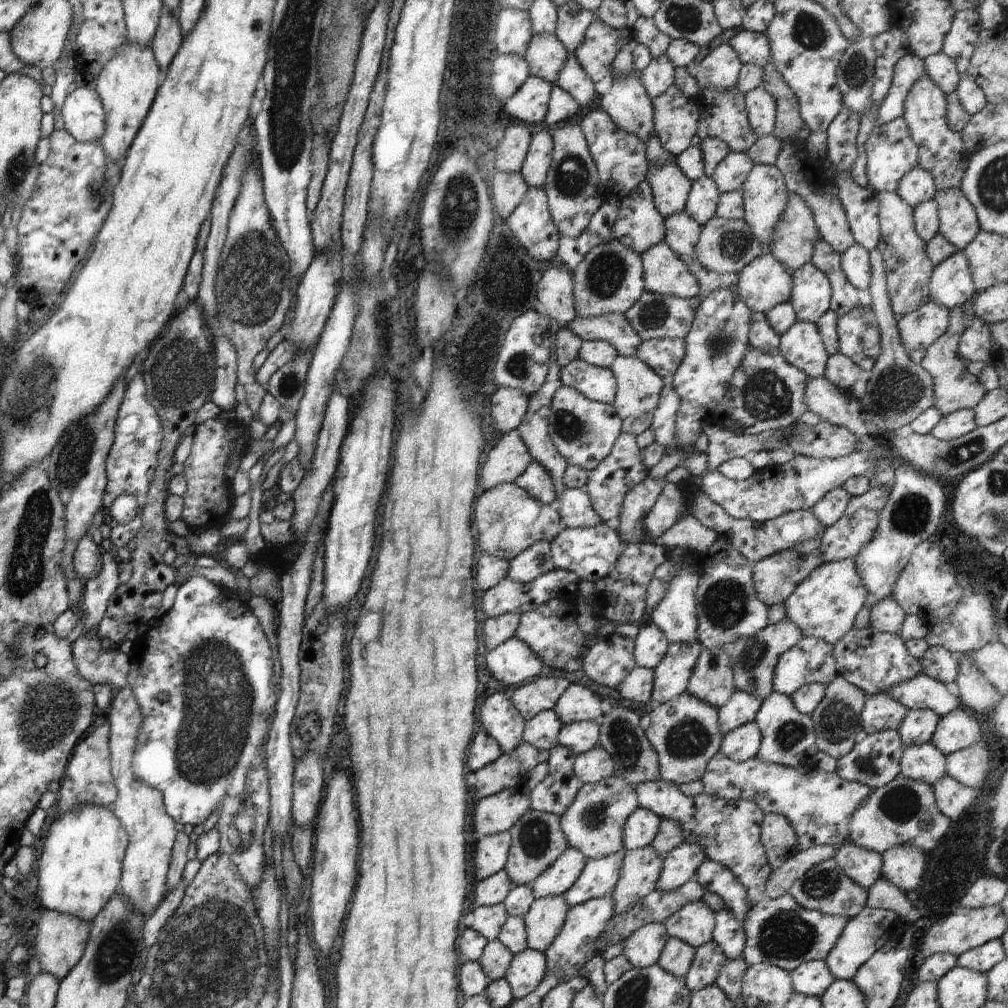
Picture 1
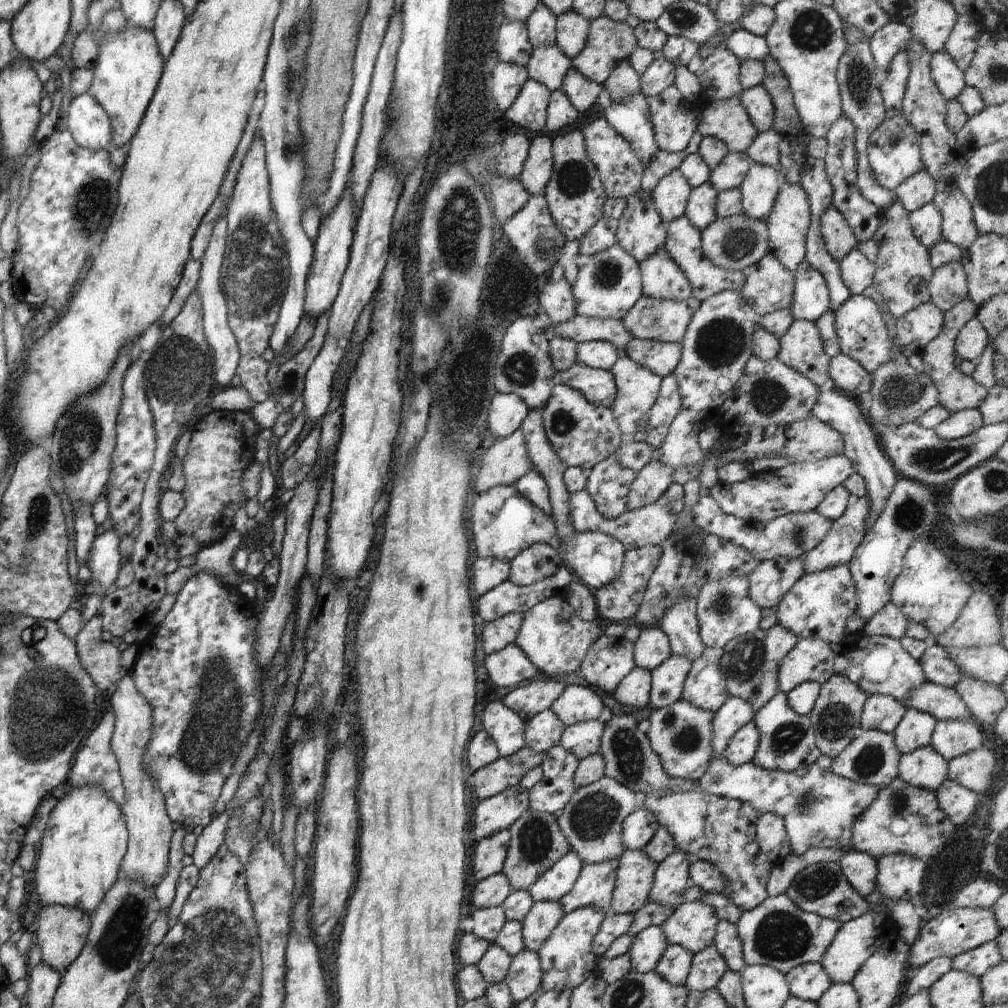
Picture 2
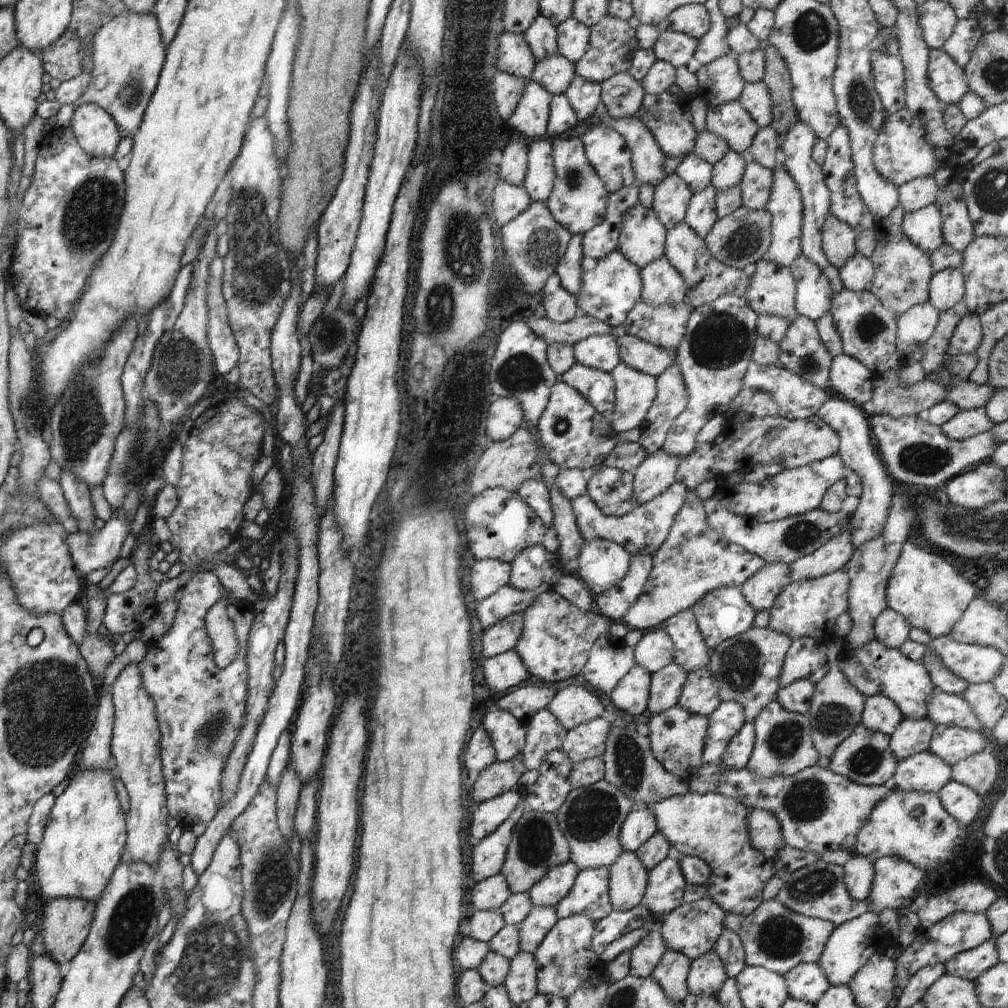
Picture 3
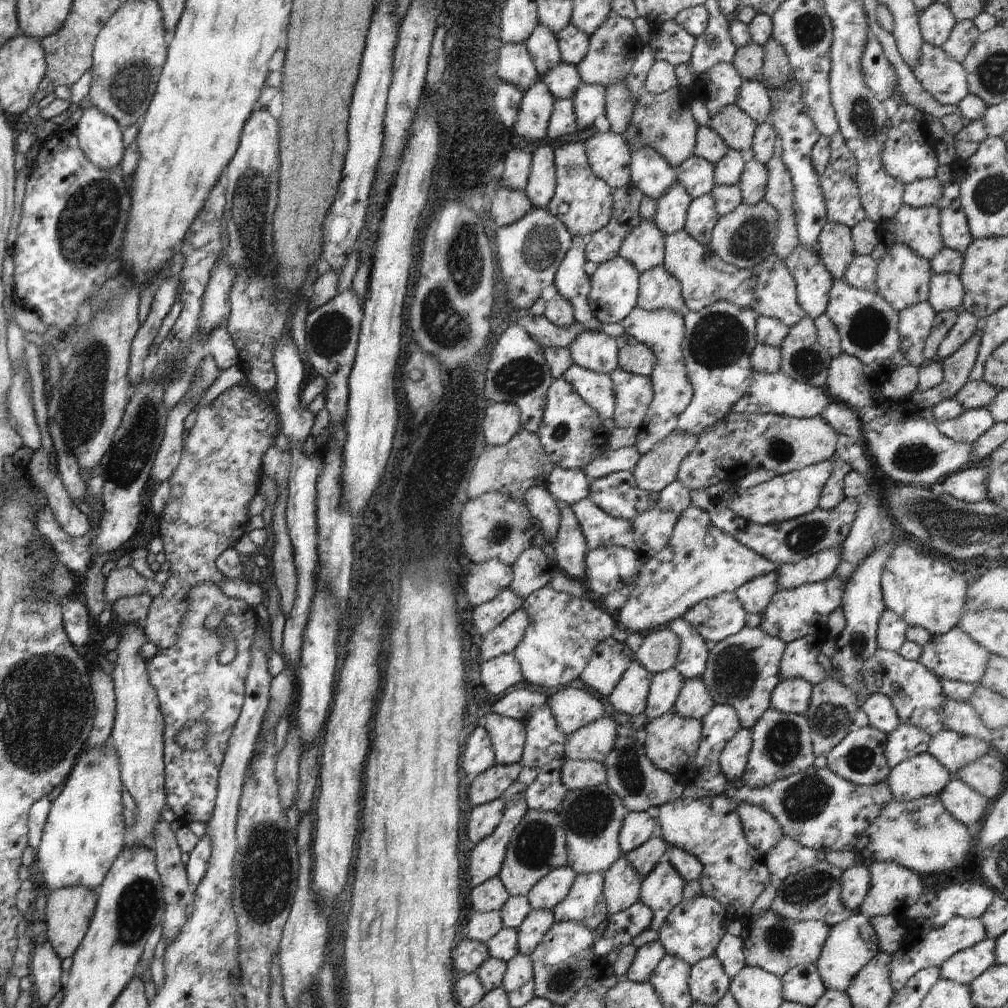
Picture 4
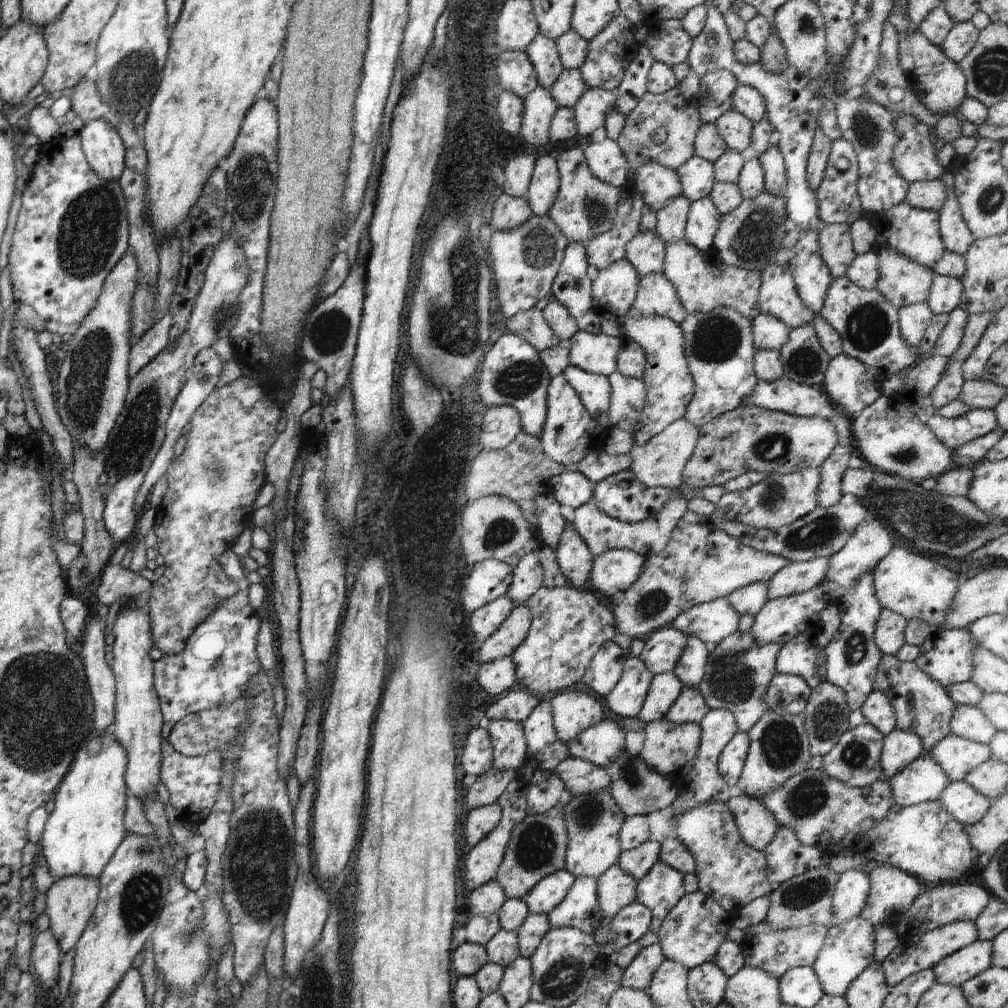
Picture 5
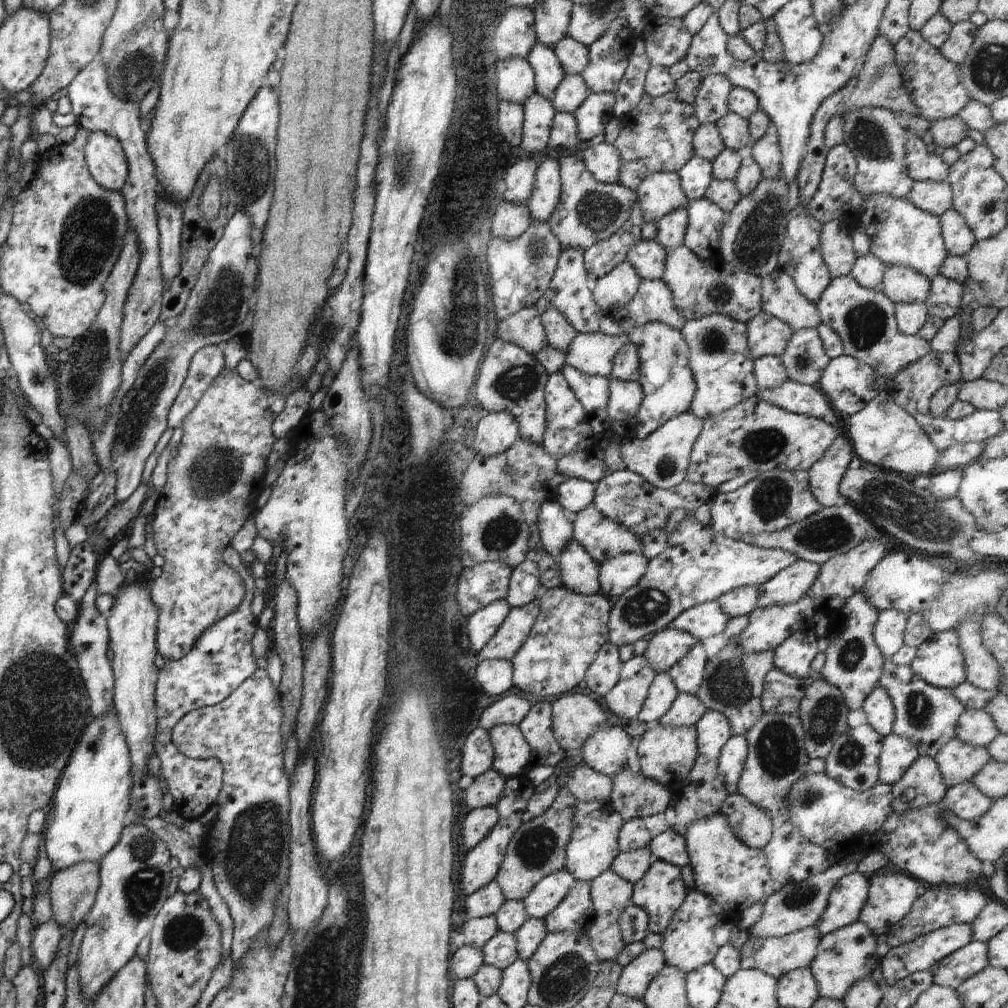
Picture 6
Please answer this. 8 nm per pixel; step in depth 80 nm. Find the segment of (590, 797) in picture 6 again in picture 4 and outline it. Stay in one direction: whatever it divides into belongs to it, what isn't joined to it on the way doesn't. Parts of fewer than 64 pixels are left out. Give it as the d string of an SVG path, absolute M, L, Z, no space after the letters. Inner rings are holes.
M564 759L561 779L568 791L575 791L606 783L607 770L598 761Z

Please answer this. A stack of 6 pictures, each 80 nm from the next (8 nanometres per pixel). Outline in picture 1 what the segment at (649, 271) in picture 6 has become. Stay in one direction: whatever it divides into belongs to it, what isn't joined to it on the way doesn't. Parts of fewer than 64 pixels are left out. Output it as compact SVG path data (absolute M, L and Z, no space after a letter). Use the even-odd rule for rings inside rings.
M644 180L621 199L618 218L612 227L613 238L639 255L665 237L665 217L653 203L648 181Z

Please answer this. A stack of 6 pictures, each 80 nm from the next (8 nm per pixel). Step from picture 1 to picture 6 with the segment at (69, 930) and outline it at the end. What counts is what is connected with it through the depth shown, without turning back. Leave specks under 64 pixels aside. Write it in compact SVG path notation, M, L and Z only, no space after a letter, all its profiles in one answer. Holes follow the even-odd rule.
M82 861L54 873L48 891L52 900L52 918L61 926L61 930L72 929L74 934L74 930L90 912L99 886L99 862Z

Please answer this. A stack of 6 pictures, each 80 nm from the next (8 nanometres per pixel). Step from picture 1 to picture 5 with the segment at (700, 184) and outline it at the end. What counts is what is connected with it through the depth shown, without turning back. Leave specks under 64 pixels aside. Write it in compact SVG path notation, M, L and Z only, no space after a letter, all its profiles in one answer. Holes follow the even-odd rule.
M710 197L691 202L685 224L685 239L704 254L712 254L714 235L722 219L723 215Z

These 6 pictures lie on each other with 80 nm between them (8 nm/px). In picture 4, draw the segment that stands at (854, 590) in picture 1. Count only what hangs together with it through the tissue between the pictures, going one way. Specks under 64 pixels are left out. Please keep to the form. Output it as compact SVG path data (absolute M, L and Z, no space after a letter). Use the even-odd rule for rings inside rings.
M832 575L825 581L807 584L787 591L776 591L771 596L767 607L761 615L759 624L766 635L782 639L785 643L802 638L806 635L814 635L819 638L825 631L828 615L836 608L841 607L841 598L845 588L843 581Z

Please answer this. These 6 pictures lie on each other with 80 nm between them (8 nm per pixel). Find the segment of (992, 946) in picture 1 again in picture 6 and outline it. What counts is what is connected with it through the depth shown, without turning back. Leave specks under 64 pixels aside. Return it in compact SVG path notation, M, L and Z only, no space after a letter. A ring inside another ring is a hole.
M972 940L939 960L929 971L932 973L934 985L955 989L988 965L987 943Z

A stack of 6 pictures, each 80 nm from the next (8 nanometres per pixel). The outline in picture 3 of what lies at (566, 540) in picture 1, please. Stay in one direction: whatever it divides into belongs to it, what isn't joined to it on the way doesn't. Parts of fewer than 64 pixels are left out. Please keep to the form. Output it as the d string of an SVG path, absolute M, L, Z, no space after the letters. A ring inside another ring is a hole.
M596 539L585 542L579 552L576 576L598 596L628 574L632 557L622 545L612 541Z

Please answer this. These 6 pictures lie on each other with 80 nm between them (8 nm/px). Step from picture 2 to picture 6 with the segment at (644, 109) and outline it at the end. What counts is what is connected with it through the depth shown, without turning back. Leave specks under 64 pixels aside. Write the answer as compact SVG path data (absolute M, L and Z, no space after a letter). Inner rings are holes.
M651 172L641 180L636 192L638 195L637 200L640 202L639 209L641 210L644 223L657 223L663 216L679 208L684 207L686 209L690 202L682 190L677 172Z

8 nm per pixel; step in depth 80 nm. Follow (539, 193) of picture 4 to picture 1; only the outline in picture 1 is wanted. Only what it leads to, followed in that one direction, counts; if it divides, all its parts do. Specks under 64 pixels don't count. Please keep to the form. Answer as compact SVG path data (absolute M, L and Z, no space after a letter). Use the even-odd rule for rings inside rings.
M540 126L531 133L531 145L519 170L529 188L543 188L551 165L553 138Z

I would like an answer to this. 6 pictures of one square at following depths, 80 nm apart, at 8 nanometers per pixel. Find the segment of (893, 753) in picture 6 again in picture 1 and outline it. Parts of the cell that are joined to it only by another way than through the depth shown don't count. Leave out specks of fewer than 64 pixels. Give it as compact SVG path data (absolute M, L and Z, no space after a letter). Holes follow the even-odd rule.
M908 709L897 728L904 748L930 743L941 716L930 709Z

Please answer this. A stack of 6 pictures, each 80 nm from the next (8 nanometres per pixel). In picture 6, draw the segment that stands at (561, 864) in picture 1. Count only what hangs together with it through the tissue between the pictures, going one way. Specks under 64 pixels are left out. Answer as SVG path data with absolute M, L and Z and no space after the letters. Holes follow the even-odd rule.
M565 868L539 880L524 900L529 916L545 919L568 896L576 881Z

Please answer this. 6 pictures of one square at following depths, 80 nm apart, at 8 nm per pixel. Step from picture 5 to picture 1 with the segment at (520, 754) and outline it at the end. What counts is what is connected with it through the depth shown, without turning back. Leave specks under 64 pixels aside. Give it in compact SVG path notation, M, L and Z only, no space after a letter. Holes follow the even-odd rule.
M503 692L494 693L482 704L478 718L503 753L511 753L523 741L525 720Z

